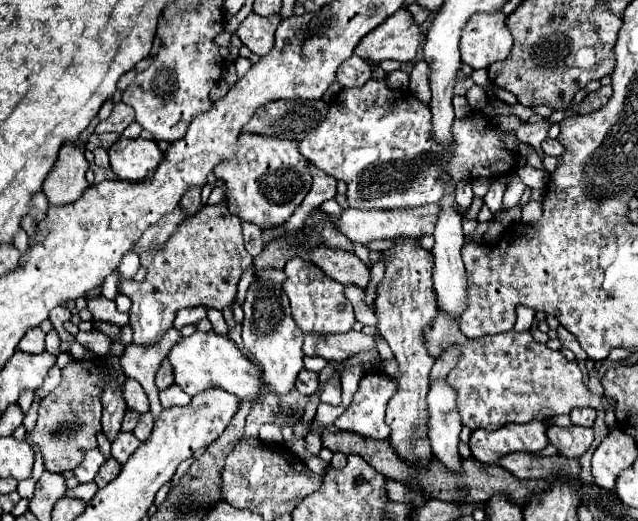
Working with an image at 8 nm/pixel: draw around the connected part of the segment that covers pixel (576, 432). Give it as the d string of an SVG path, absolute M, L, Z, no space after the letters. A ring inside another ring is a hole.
M550 425L546 431L548 441L566 457L580 457L594 441L594 431L588 427L556 427Z

